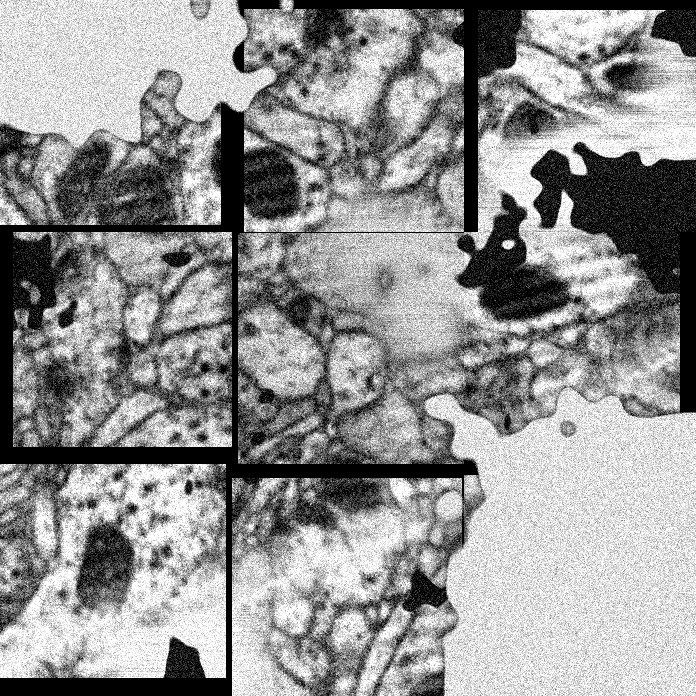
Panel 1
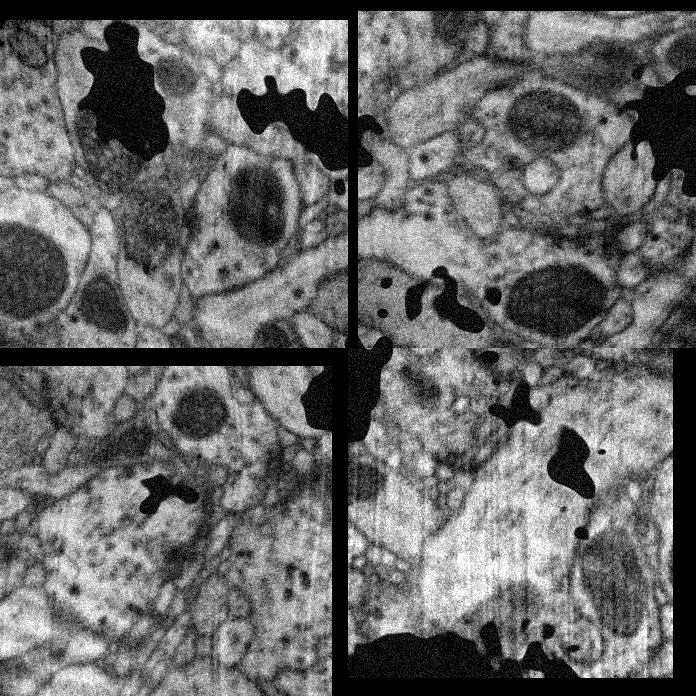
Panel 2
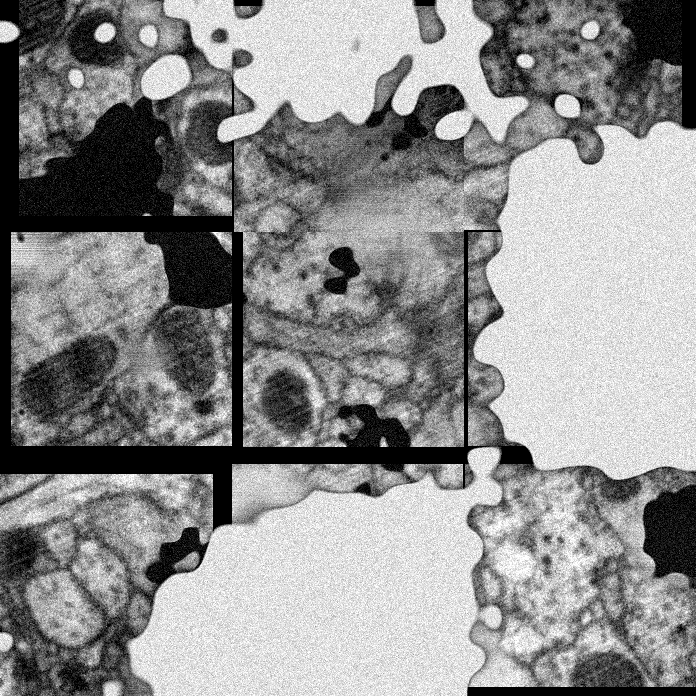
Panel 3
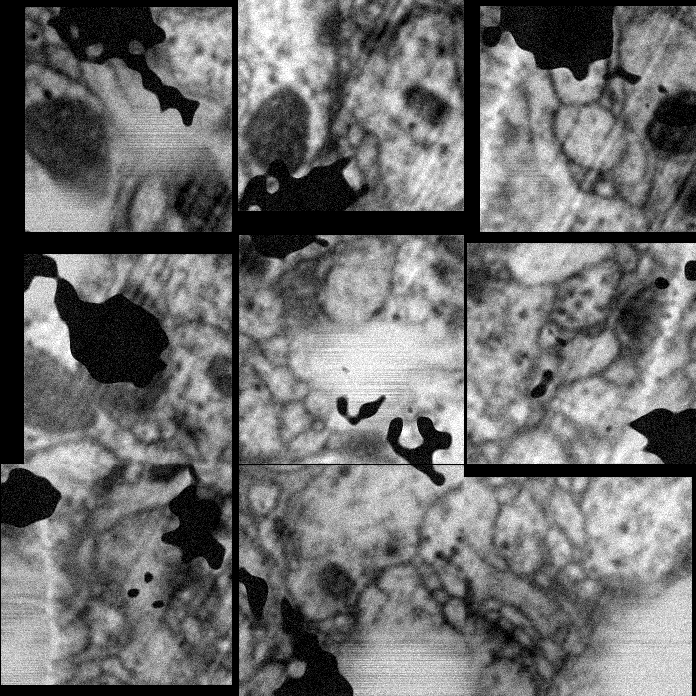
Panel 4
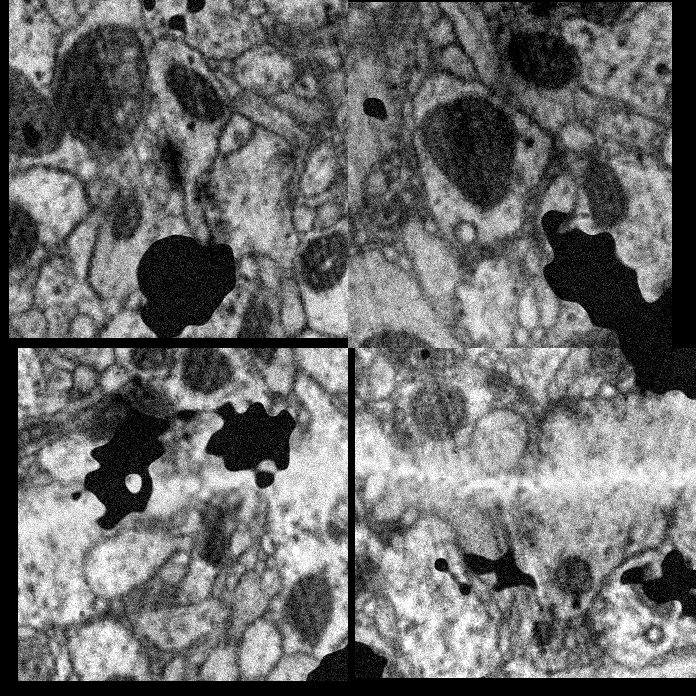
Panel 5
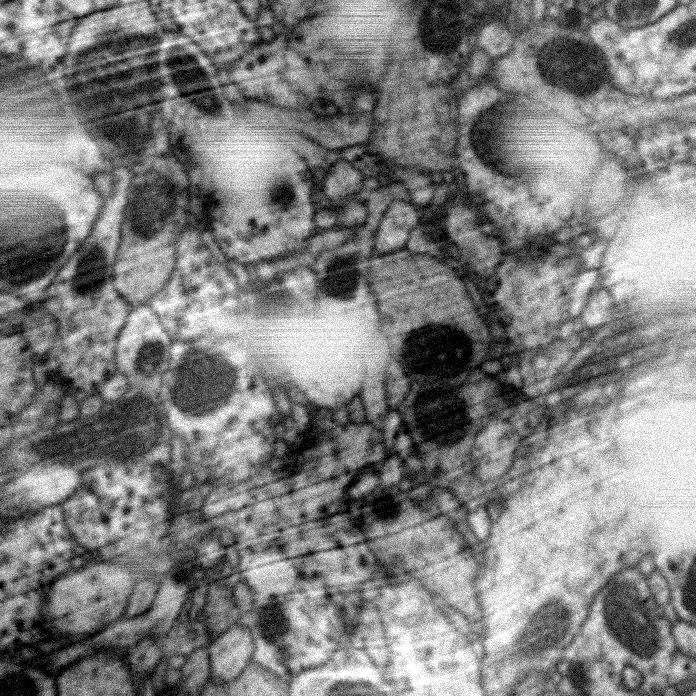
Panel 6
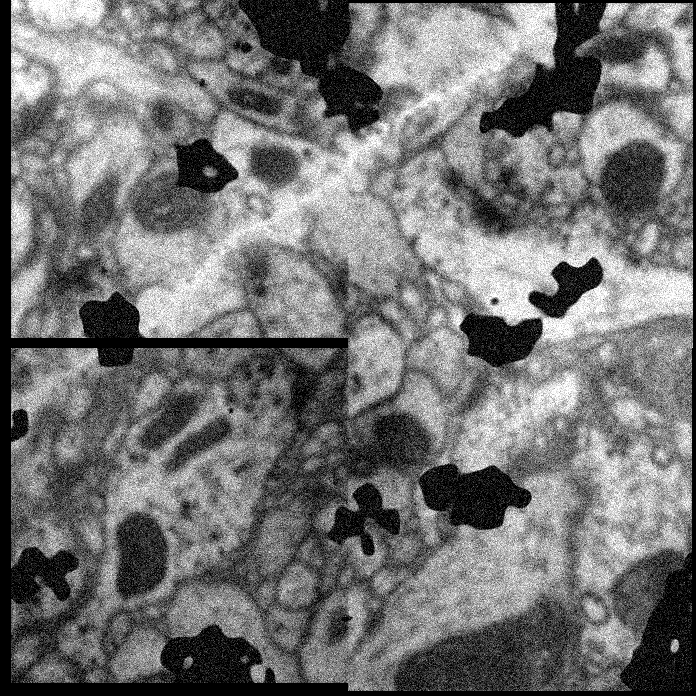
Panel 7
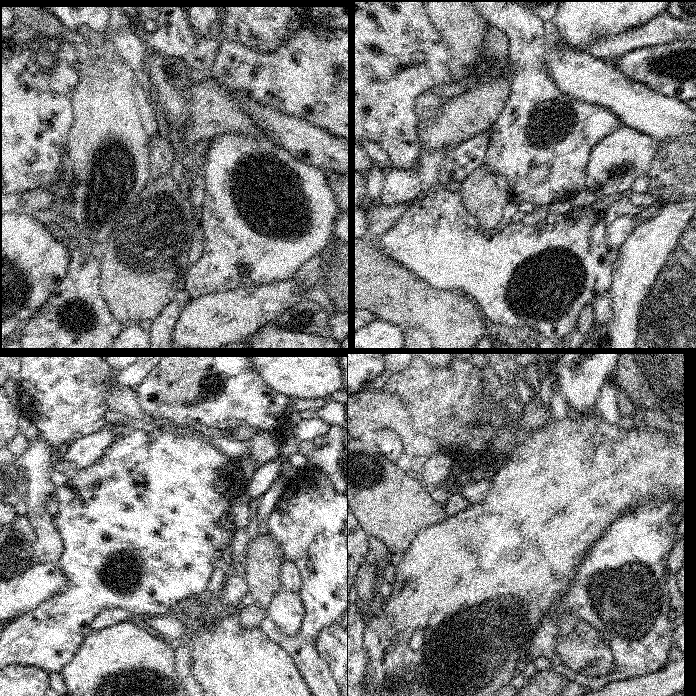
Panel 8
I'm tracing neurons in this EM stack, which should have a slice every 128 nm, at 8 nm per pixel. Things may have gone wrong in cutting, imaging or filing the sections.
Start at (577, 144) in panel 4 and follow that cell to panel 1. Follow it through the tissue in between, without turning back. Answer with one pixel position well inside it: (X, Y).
(284, 359)

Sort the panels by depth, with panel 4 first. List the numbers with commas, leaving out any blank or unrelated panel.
4, 5, 6, 3, 2, 8, 1, 7

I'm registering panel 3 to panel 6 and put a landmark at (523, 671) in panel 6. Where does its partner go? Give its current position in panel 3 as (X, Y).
(65, 396)

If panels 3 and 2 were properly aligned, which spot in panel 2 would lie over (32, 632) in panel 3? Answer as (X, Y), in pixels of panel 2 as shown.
(276, 425)

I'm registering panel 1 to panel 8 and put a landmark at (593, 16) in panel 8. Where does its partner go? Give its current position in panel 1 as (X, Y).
(566, 20)

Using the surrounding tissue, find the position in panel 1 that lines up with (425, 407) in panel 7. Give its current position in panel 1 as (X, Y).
(413, 413)

